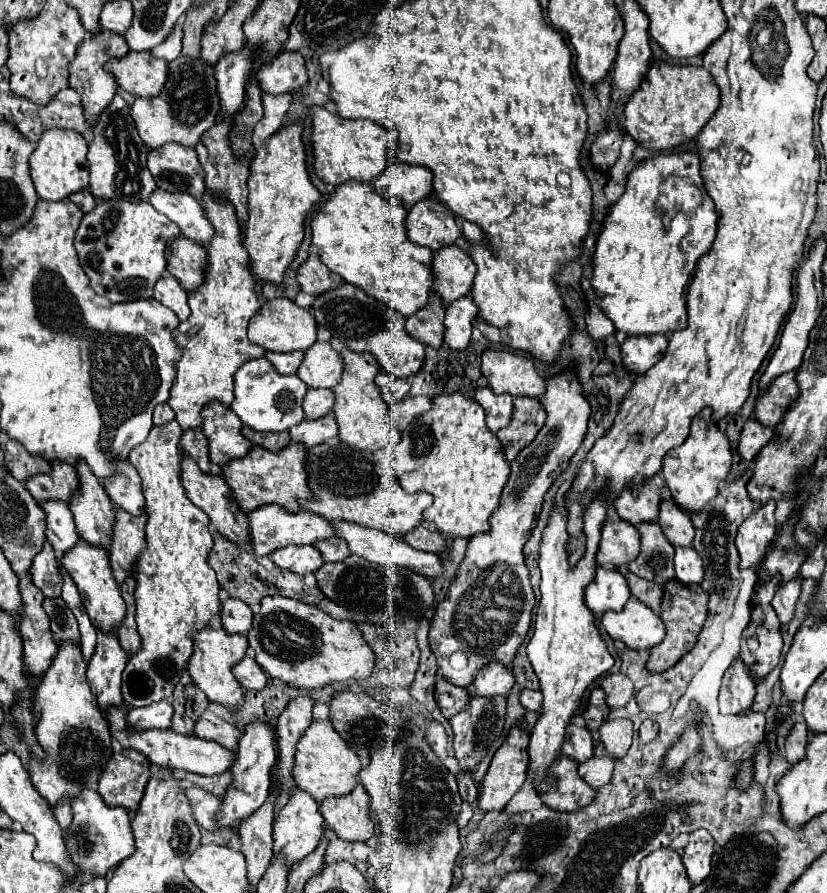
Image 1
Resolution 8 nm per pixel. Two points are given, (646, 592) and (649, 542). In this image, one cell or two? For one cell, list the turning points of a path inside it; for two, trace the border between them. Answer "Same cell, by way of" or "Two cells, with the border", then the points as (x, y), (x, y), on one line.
Two cells, with the border (627, 566), (634, 575), (662, 586)

